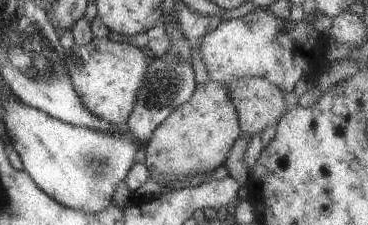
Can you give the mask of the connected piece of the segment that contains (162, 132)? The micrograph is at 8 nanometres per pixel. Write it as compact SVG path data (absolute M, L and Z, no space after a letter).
M215 81L197 83L193 96L185 104L175 108L153 131L143 148L145 166L151 180L161 186L173 184L175 180L167 179L171 176L191 178L207 174L224 166L229 150L240 135L238 112L225 85Z

